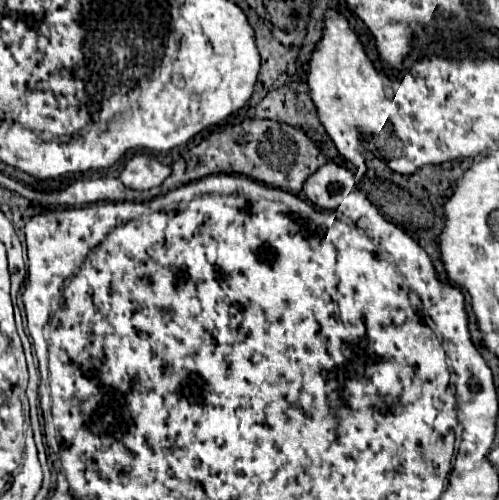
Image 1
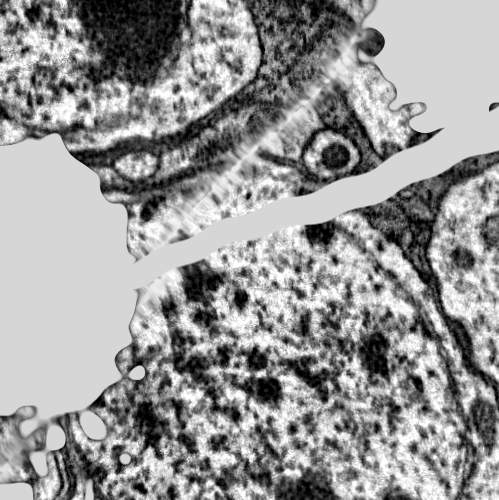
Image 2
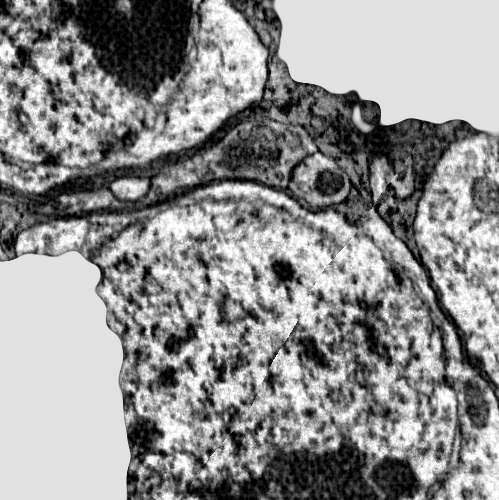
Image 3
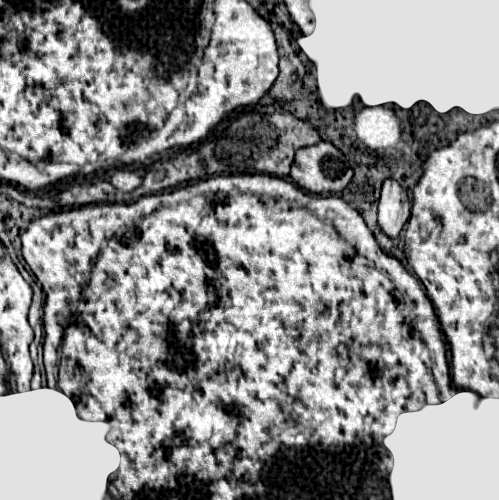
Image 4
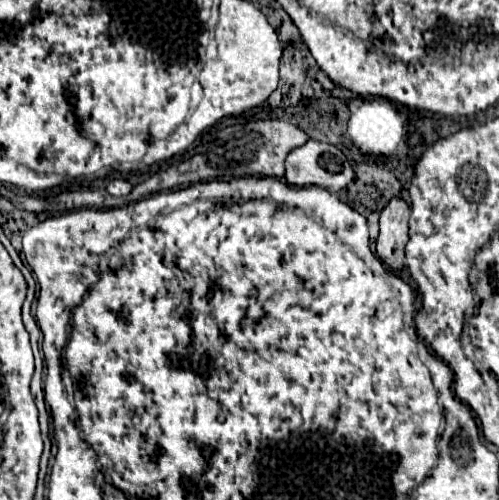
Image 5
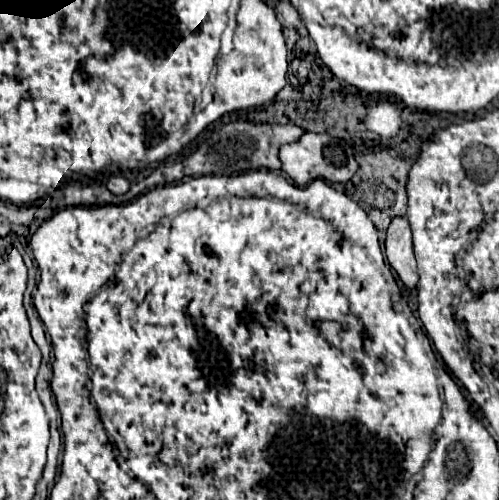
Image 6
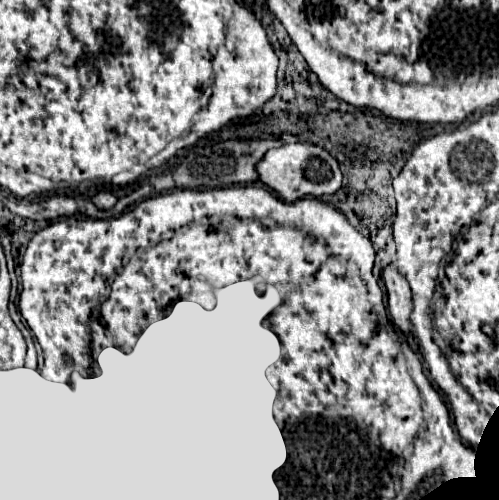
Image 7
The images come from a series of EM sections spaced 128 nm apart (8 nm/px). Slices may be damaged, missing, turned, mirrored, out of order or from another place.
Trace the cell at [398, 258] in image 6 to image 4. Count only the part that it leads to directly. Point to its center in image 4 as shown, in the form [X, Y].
[394, 213]

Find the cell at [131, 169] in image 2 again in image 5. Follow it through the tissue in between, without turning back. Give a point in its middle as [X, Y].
[116, 188]

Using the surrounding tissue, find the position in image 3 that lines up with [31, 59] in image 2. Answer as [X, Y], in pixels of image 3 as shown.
[34, 82]

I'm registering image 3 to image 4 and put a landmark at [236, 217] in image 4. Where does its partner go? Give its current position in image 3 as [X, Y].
[229, 229]

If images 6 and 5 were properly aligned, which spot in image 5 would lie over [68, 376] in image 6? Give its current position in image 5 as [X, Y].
[60, 385]

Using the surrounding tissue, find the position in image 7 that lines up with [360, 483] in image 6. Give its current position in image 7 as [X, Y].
[352, 492]

